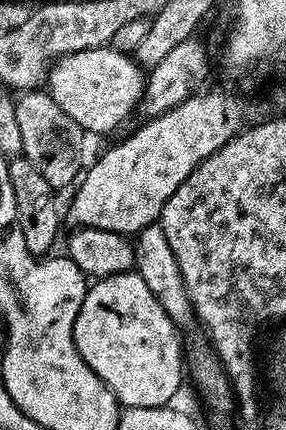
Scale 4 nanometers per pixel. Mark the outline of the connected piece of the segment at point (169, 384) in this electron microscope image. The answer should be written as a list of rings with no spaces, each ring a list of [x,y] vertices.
[[[125,271],[119,275],[109,275],[103,279],[91,282],[86,288],[86,296],[84,297],[84,305],[80,305],[80,313],[76,317],[76,321],[72,324],[74,333],[74,344],[80,353],[80,357],[84,357],[84,361],[90,366],[97,375],[101,377],[108,385],[108,389],[119,401],[123,408],[127,407],[164,407],[171,402],[170,399],[182,387],[182,371],[184,375],[184,339],[180,336],[179,328],[168,317],[168,313],[164,309],[164,305],[160,305],[160,301],[156,301],[156,297],[152,297],[152,289],[148,289],[148,285],[144,285],[144,277],[140,277],[137,271]]]

